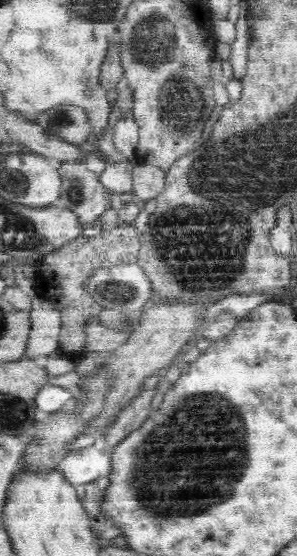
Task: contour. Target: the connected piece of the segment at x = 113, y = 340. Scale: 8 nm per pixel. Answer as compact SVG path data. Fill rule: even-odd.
M88 320L86 327L86 341L82 344L86 354L90 352L112 353L118 349L128 338L130 332L122 329L109 329L100 324L99 321Z

